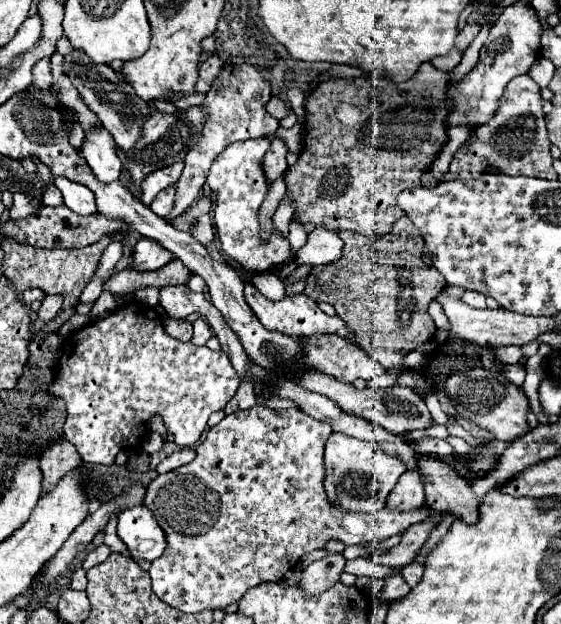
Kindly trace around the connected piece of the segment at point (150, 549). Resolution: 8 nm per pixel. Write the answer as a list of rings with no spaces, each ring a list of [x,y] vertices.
[[[143,505],[119,513],[117,537],[127,545],[127,551],[135,561],[155,561],[167,545],[163,529],[157,525],[151,511]]]

